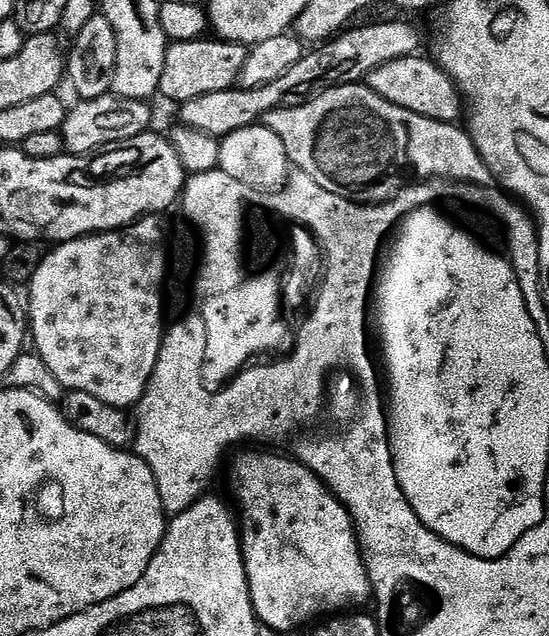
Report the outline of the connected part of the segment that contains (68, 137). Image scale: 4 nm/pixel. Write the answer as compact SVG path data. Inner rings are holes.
M109 93L97 99L80 101L80 104L73 111L71 108L64 117L62 134L67 154L88 157L101 149L111 148L113 145L125 143L127 139L133 139L145 134L151 128L148 126L152 123L152 111L148 106L149 104L143 99L123 99L122 96L115 93Z

